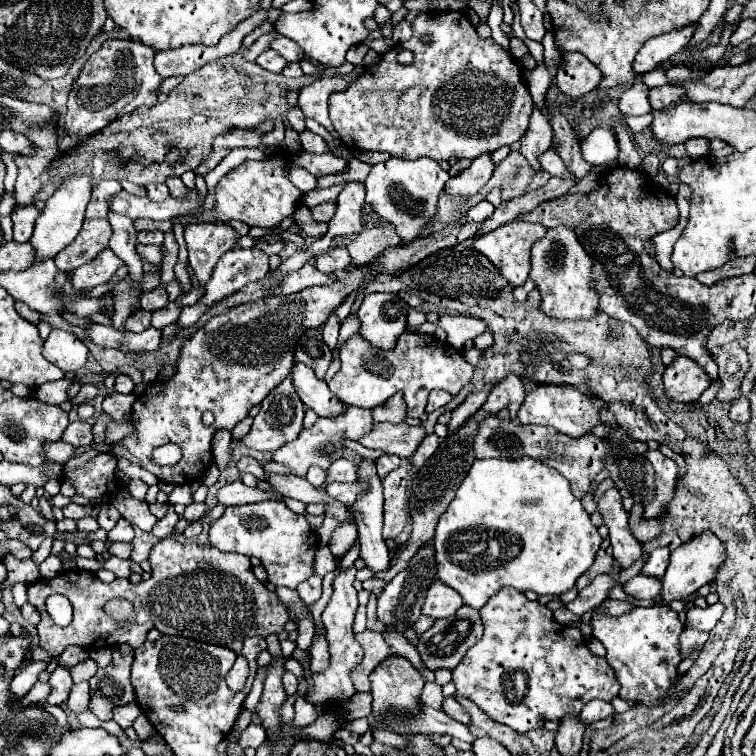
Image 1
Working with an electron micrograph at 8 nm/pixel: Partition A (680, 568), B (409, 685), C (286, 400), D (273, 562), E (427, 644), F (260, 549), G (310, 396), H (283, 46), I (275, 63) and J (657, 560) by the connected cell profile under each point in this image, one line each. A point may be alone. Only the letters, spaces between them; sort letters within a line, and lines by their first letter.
A
B
C
D F
E
G
H
I
J

